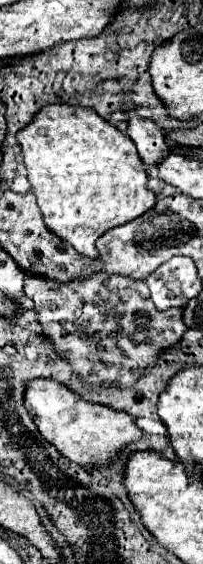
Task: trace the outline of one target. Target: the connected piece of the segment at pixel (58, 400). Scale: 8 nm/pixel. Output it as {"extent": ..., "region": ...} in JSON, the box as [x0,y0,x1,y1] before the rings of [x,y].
{"extent":[25,379,143,469],"region":[[[33,379],[27,383],[25,407],[33,415],[45,441],[57,447],[57,451],[83,469],[97,469],[119,459],[119,453],[131,443],[143,437],[135,419],[125,411],[115,411],[101,403],[85,401],[75,391],[67,389],[55,379]]]}

